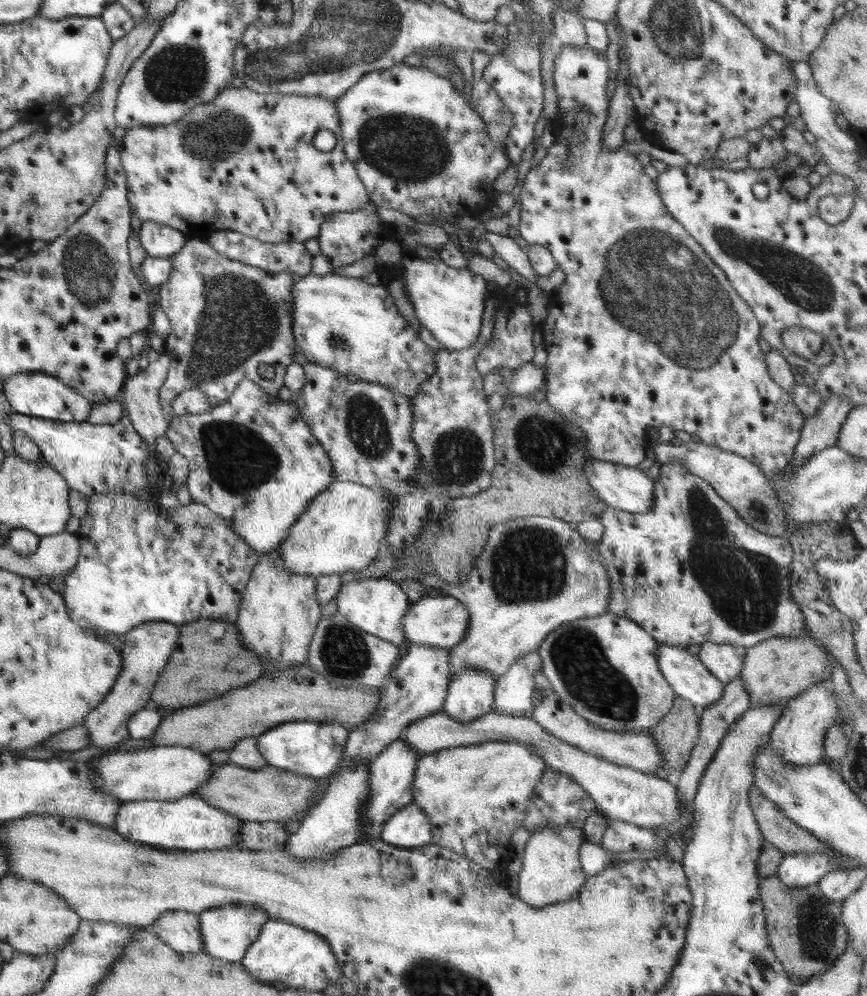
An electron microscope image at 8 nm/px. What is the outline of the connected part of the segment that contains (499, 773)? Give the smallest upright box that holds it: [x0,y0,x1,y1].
[412,741,546,870]

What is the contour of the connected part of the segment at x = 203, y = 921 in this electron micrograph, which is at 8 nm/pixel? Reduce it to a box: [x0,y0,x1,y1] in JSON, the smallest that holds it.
[198,905,271,962]

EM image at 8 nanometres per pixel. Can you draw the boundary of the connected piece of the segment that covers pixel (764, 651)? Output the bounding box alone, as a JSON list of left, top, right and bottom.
[740,633,835,706]

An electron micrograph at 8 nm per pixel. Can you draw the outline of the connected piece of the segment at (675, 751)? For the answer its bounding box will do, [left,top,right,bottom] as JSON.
[650,696,700,780]

